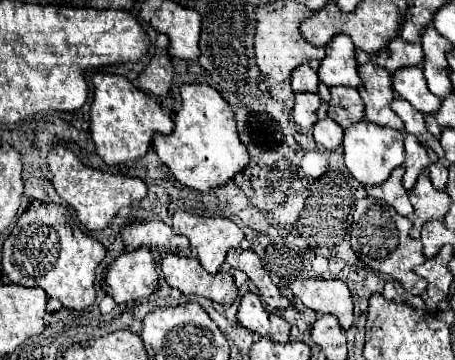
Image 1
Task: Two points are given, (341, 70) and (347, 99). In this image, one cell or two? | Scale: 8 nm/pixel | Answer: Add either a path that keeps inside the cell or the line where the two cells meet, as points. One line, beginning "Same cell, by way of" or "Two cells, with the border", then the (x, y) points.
Two cells, with the border (330, 88), (338, 86), (358, 88)

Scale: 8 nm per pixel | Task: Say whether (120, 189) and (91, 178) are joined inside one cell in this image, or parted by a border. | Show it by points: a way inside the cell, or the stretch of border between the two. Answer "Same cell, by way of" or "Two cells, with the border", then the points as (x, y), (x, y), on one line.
Same cell, by way of (105, 186)

